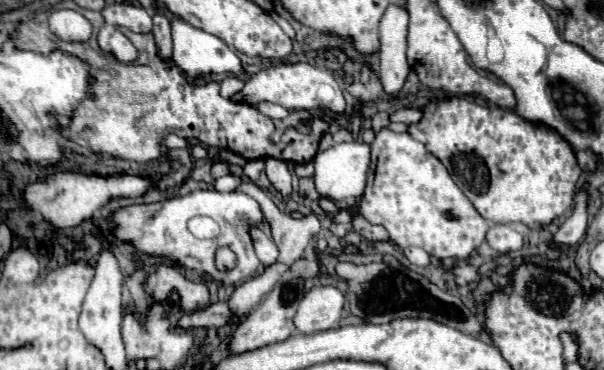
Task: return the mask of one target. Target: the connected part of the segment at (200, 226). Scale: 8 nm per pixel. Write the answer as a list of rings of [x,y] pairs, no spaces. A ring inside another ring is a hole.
[[[194,217],[190,223],[188,223],[188,229],[200,237],[200,239],[212,239],[218,235],[220,227],[216,221],[212,221],[210,217]]]

